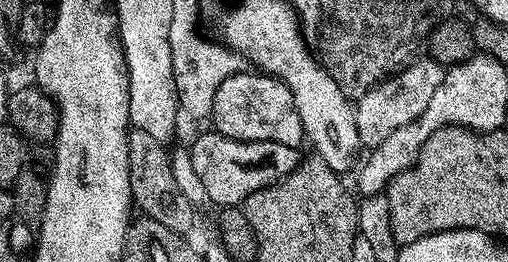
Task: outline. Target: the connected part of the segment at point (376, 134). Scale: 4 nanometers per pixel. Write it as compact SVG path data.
M417 59L406 65L401 72L393 74L371 91L367 91L362 97L356 98L353 114L362 146L379 145L387 135L394 134L399 127L417 120L426 110L427 103L434 97L434 92L438 90L445 77L445 72L446 70L434 60Z

